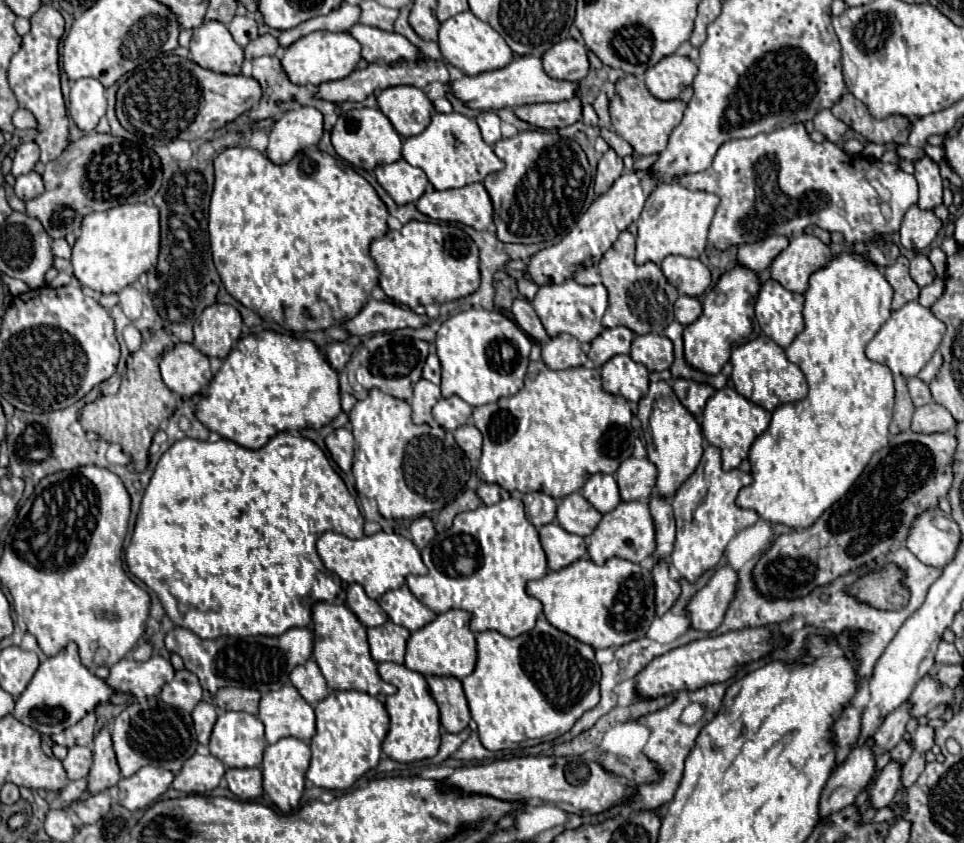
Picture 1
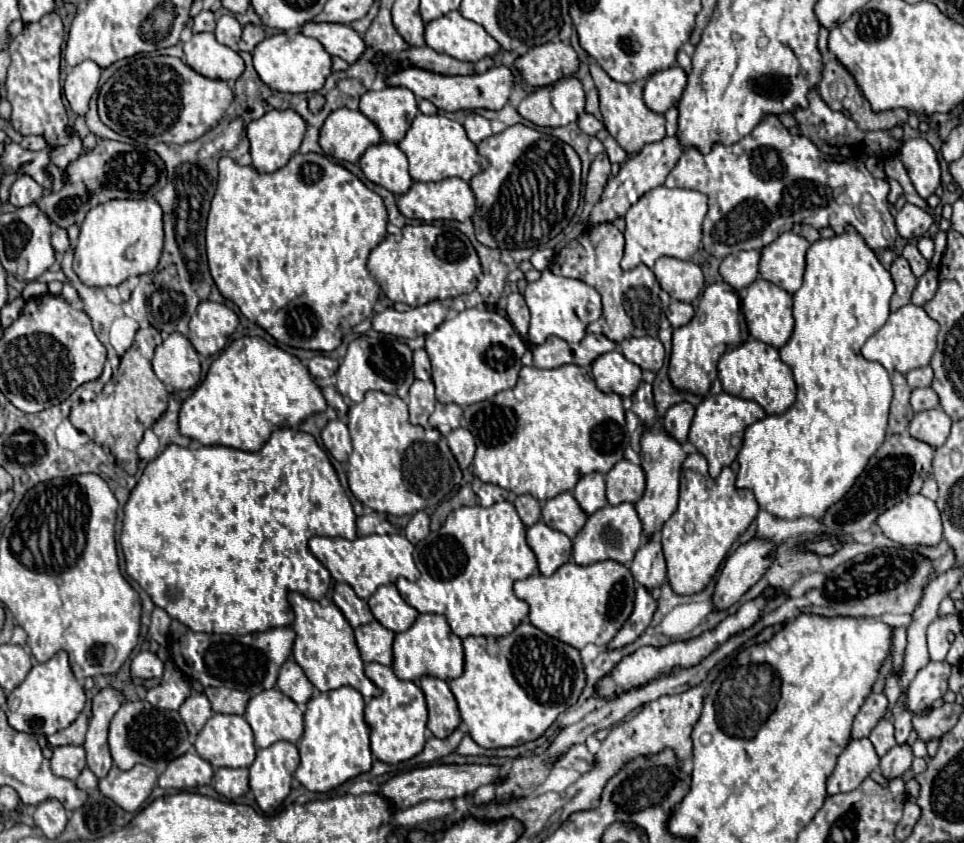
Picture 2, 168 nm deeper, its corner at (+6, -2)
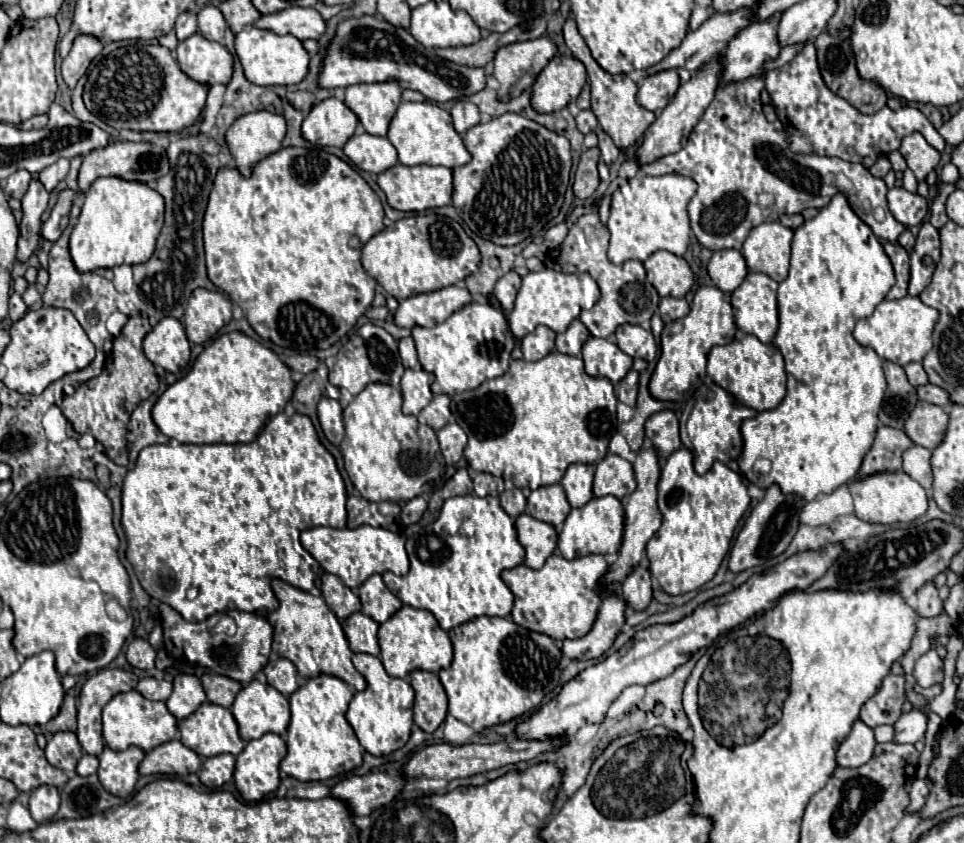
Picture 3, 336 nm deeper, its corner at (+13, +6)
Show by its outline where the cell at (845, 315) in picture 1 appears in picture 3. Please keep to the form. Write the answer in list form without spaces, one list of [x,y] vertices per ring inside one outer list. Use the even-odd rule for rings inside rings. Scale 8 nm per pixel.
[[[836,194],[832,198],[832,202],[818,210],[818,216],[814,216],[812,220],[806,220],[800,228],[794,230],[794,240],[792,240],[792,260],[790,260],[790,274],[784,282],[780,282],[780,288],[778,288],[778,316],[780,316],[780,326],[778,326],[778,332],[776,332],[776,338],[774,338],[774,344],[778,346],[778,350],[782,352],[784,356],[784,362],[786,362],[786,374],[788,374],[788,392],[786,392],[786,398],[774,408],[774,410],[766,410],[766,412],[760,412],[756,414],[754,418],[746,420],[742,424],[742,440],[744,440],[744,446],[742,446],[742,454],[738,456],[738,466],[740,466],[740,472],[746,476],[748,482],[760,486],[760,488],[770,488],[772,484],[778,484],[780,490],[784,494],[796,494],[800,496],[802,500],[806,502],[812,502],[816,498],[820,498],[822,494],[832,494],[836,488],[840,488],[842,484],[854,480],[854,476],[858,474],[858,468],[862,464],[862,458],[866,456],[866,452],[870,450],[870,444],[874,442],[874,436],[876,436],[876,428],[878,428],[878,410],[882,408],[882,398],[884,398],[884,390],[886,390],[886,378],[884,378],[884,370],[882,370],[882,364],[884,360],[872,350],[872,348],[864,348],[860,346],[854,336],[852,336],[852,330],[854,330],[854,324],[862,318],[868,318],[874,308],[886,298],[888,290],[894,286],[894,270],[892,270],[892,264],[888,260],[888,256],[884,254],[884,248],[882,244],[878,242],[878,238],[872,234],[872,230],[854,214],[854,210],[850,208],[848,200],[844,194]],[[758,458],[770,458],[772,462],[772,470],[768,476],[754,476],[752,474],[752,464],[758,460]]]

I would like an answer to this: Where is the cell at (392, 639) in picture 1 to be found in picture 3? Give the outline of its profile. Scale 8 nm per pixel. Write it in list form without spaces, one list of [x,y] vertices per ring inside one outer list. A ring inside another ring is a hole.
[[[356,612],[354,616],[348,616],[342,622],[342,628],[352,652],[366,652],[372,656],[380,656],[378,622],[374,622],[370,616]]]

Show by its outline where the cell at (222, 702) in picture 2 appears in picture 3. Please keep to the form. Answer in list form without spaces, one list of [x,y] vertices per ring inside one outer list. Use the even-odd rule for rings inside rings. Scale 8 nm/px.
[[[212,672],[204,674],[200,681],[204,686],[208,700],[212,704],[218,704],[218,706],[224,706],[224,708],[230,708],[236,694],[242,690],[242,684],[238,684],[236,680],[230,680],[228,676],[218,676],[218,674],[212,674]]]

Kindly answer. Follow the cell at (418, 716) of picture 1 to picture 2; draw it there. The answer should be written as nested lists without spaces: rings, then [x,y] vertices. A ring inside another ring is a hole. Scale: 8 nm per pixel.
[[[365,664],[365,676],[381,690],[379,698],[373,698],[365,706],[365,722],[371,732],[371,752],[385,764],[397,764],[413,758],[425,746],[427,726],[427,704],[419,686],[413,682],[399,680],[389,666]]]

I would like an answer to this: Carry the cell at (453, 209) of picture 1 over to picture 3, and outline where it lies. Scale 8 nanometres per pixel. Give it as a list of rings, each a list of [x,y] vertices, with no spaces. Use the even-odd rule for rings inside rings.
[[[396,164],[394,168],[390,168],[378,176],[378,186],[386,194],[388,204],[394,210],[402,210],[402,212],[422,212],[428,208],[452,204],[452,190],[454,190],[452,170],[444,168],[444,166],[420,164],[420,166],[410,168],[404,164]]]

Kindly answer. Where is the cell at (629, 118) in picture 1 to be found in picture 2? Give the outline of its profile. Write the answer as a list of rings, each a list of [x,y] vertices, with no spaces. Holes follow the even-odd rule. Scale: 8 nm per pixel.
[[[593,60],[589,64],[591,78],[597,86],[599,92],[599,102],[601,102],[601,114],[603,114],[603,124],[609,130],[609,134],[625,148],[627,154],[637,154],[645,144],[657,142],[665,136],[665,118],[661,114],[651,112],[645,102],[643,102],[643,86],[639,84],[621,84],[611,80],[603,68],[599,68]]]

